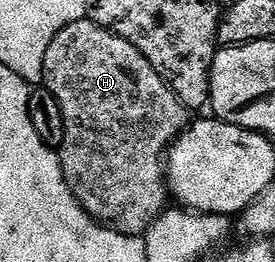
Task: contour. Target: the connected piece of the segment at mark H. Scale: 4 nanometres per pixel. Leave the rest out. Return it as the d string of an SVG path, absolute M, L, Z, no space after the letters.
M87 17L67 25L67 29L63 29L53 38L51 45L47 45L47 57L43 57L43 87L44 90L51 93L51 97L55 97L55 101L59 101L59 109L63 109L63 141L59 148L61 168L63 177L67 181L71 193L79 201L79 205L92 219L97 220L98 223L104 223L113 231L124 235L144 236L145 232L149 230L149 226L167 210L168 203L165 202L170 202L171 196L165 178L163 156L172 147L173 142L179 138L181 132L189 126L190 108L184 107L179 101L179 97L175 97L173 90L163 81L163 77L159 77L155 73L151 61L147 61L147 57L143 57L143 53L139 53L139 49L135 49L135 45L131 45L109 28L91 22Z

